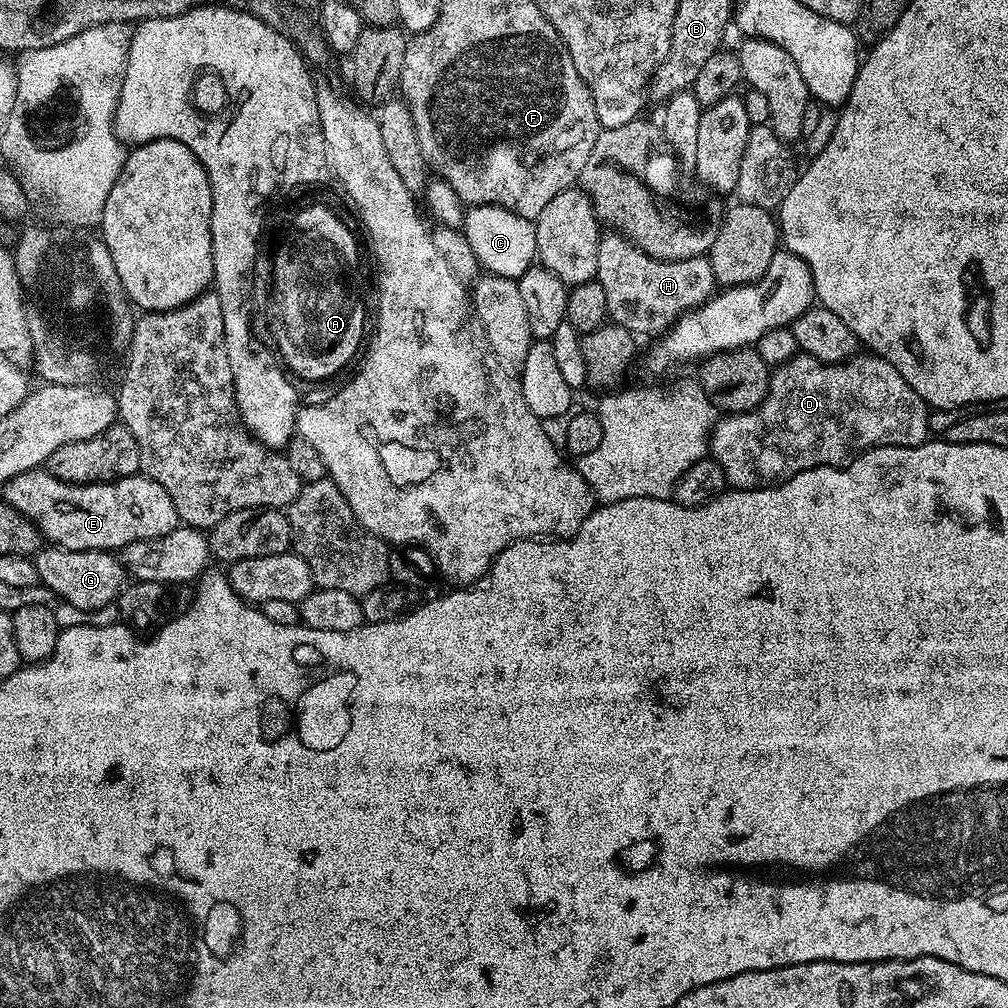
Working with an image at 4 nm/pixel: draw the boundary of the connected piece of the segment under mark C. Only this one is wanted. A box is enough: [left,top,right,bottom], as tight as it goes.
[462,204,536,281]

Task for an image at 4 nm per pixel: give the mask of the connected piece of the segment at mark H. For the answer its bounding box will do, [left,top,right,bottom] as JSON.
[596,230,718,338]

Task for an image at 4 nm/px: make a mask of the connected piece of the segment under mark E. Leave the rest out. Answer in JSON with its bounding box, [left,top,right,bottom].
[2,467,180,553]

